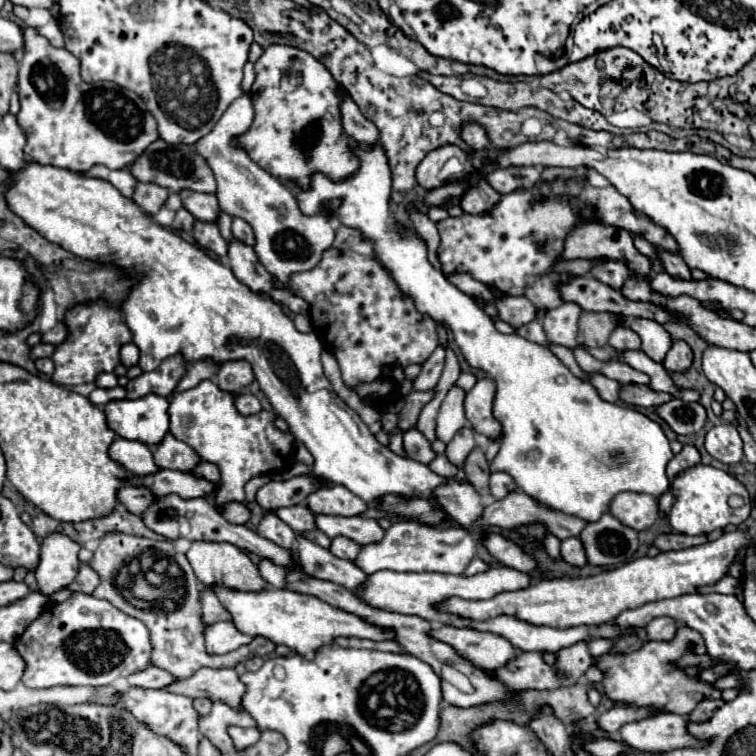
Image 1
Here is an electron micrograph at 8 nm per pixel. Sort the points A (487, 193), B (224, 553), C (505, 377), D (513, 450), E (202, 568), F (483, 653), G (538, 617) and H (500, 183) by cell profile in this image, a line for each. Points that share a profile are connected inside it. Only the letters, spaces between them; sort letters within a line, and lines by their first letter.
A
B E
C D
F
G
H

